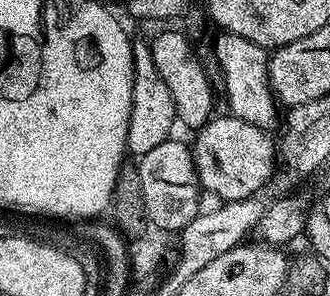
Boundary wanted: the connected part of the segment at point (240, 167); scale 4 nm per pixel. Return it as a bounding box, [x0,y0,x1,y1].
[192,113,276,201]

